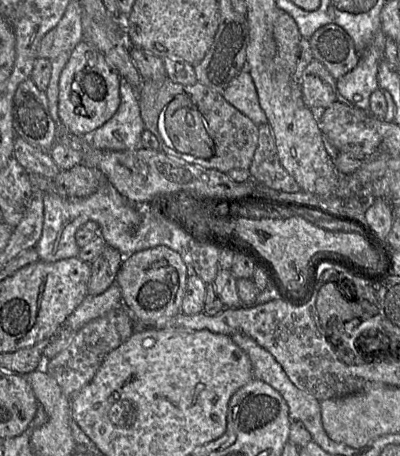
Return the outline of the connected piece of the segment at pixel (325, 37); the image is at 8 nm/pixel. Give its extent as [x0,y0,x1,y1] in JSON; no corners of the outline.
[309,24,359,80]

